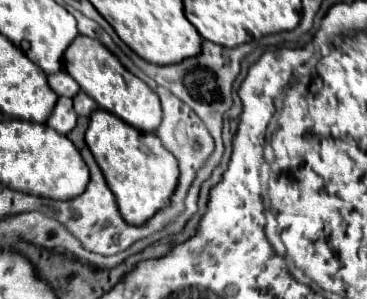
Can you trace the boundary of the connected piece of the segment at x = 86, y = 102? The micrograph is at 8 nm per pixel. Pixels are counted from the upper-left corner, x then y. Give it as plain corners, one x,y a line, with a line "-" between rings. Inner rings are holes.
78,93
76,97
74,97
74,111
78,113
78,115
84,115
84,117
88,117
92,111
96,111
98,109
98,105
96,105
96,101
92,99
92,97
88,97
86,93

